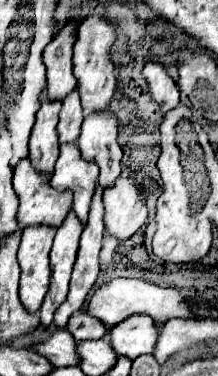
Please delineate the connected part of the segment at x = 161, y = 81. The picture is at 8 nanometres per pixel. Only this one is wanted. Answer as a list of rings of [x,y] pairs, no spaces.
[[[150,60],[150,62],[146,62],[142,74],[148,80],[152,98],[160,104],[162,114],[168,112],[170,108],[178,106],[178,102],[180,102],[180,88],[178,88],[176,80],[168,74],[164,64]]]

